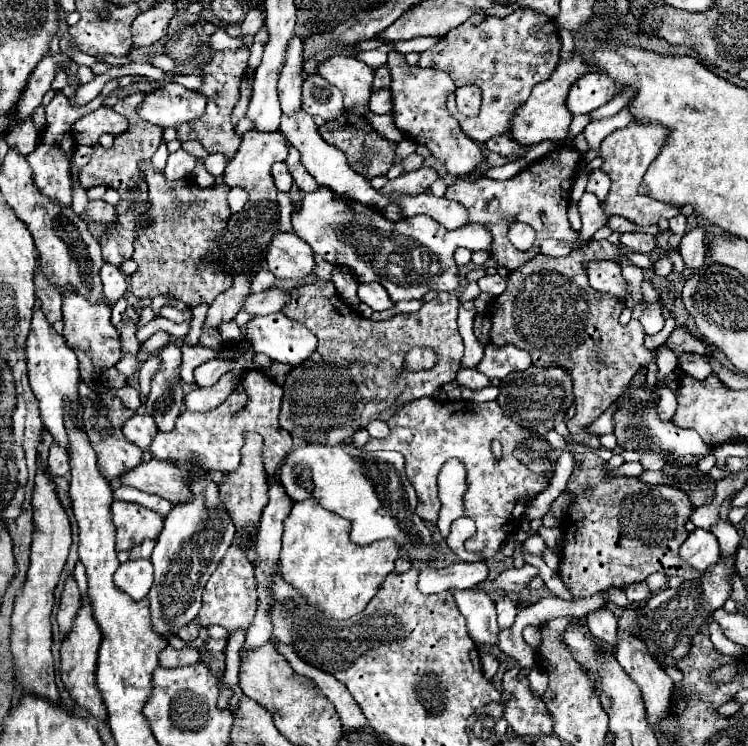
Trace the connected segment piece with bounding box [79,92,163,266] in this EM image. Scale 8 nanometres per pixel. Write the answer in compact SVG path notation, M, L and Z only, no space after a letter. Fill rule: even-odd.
M137 92L137 94L131 94L123 100L119 100L113 110L123 114L127 120L129 120L129 128L127 132L115 136L115 142L113 142L113 148L105 150L105 148L95 148L89 164L81 170L81 176L79 176L79 184L83 188L89 188L89 186L107 186L107 188L113 188L119 192L119 204L115 206L117 210L117 220L115 224L99 236L99 244L101 244L101 254L103 254L103 260L111 266L121 266L125 260L129 260L133 256L133 240L135 240L135 230L139 230L139 224L137 224L137 216L145 210L147 206L147 182L145 182L145 176L139 172L139 160L147 160L151 158L161 140L163 140L163 128L155 126L155 124L149 124L149 122L143 122L139 116L137 116L137 108L139 108L139 102L143 102L143 92Z

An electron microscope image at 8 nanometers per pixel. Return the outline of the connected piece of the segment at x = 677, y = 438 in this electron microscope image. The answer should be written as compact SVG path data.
M627 388L621 396L619 396L619 410L615 414L615 436L617 436L617 444L621 444L625 450L635 450L635 452L643 452L643 450L655 450L655 452L663 452L665 458L669 456L683 456L683 454L699 454L699 456L707 456L711 454L709 446L699 438L699 434L695 434L695 430L683 430L679 426L675 426L673 422L663 422L659 420L657 414L657 406L651 406L651 410L647 410L647 406L643 406L643 402L647 402L647 398L651 398L653 390L643 388Z

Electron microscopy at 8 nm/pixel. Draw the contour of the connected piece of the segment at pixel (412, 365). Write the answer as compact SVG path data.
M415 346L407 352L405 356L405 370L407 372L417 372L417 370L429 370L437 364L437 352L433 348L425 348L425 346Z

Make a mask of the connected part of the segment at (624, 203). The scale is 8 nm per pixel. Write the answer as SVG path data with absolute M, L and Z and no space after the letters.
M631 120L631 124L627 124L621 130L615 130L613 134L609 134L603 142L601 142L601 158L605 160L603 168L609 176L611 176L611 194L607 198L607 202L603 204L603 210L611 216L623 216L639 226L651 226L657 224L659 218L673 218L679 214L679 208L675 204L669 202L659 202L653 200L649 196L639 196L637 188L643 180L643 174L647 172L647 166L659 156L659 150L663 148L665 140L669 136L669 130L657 122L639 122L639 120Z

